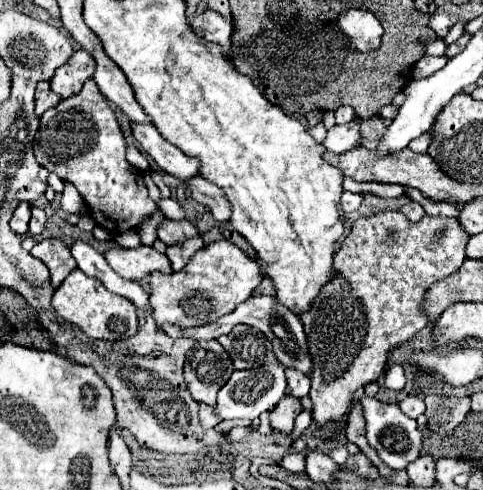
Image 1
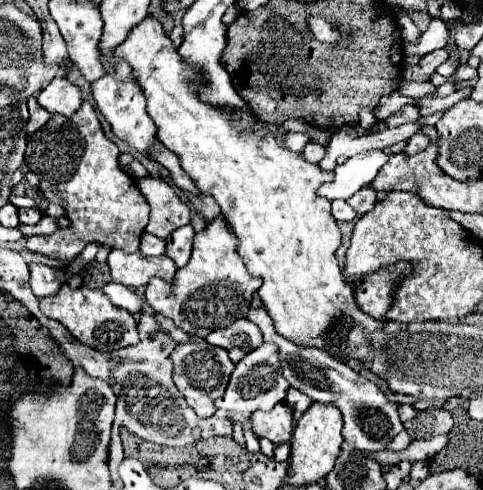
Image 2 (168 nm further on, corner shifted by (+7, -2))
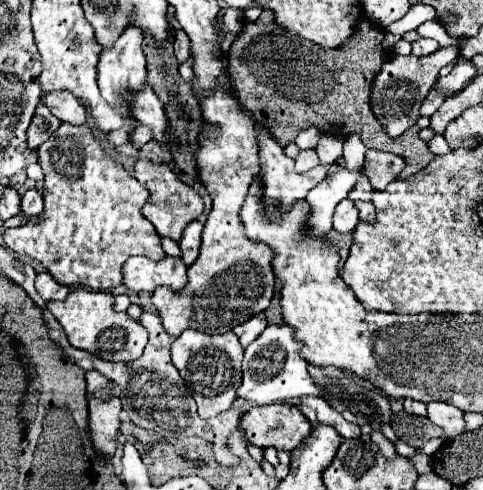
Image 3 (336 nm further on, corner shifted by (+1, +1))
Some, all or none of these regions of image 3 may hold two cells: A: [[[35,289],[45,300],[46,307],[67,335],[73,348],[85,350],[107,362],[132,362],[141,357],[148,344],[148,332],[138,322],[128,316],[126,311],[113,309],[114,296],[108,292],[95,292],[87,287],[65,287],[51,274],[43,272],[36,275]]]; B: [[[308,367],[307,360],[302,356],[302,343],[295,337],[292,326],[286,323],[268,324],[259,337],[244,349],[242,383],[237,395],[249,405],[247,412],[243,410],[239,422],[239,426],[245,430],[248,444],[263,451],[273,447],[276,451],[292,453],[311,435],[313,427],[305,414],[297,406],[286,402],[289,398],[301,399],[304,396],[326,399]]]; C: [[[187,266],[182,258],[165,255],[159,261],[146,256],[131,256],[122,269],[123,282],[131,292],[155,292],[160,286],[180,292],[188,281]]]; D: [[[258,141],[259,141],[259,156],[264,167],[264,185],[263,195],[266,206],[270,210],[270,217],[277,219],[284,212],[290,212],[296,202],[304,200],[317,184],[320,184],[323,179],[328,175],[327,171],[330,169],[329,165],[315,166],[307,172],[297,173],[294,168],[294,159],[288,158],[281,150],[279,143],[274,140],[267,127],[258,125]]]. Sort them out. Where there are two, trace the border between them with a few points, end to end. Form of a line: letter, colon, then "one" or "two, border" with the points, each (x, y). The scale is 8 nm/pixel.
A: two, border (70, 287), (68, 294), (62, 300), (49, 300), (46, 303)
B: two, border (285, 401), (252, 404), (249, 406)
C: one
D: one

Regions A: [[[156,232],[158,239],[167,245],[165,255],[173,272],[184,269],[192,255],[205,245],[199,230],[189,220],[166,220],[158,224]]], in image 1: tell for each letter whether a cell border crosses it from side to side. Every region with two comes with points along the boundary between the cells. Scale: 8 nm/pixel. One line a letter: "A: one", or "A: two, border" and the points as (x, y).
A: two, border (199, 234), (183, 240), (167, 246)

